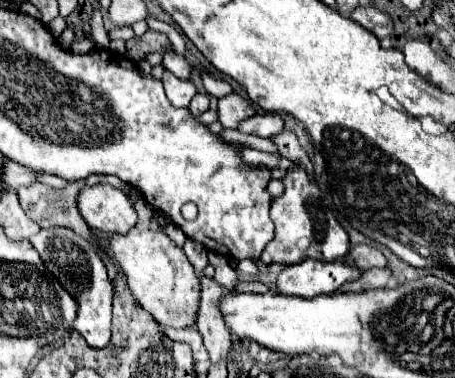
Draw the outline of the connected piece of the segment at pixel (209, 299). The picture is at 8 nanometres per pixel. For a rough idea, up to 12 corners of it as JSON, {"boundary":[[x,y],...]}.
{"boundary":[[201,275],[197,329],[211,361],[229,359],[231,333],[219,311],[223,287]]}

